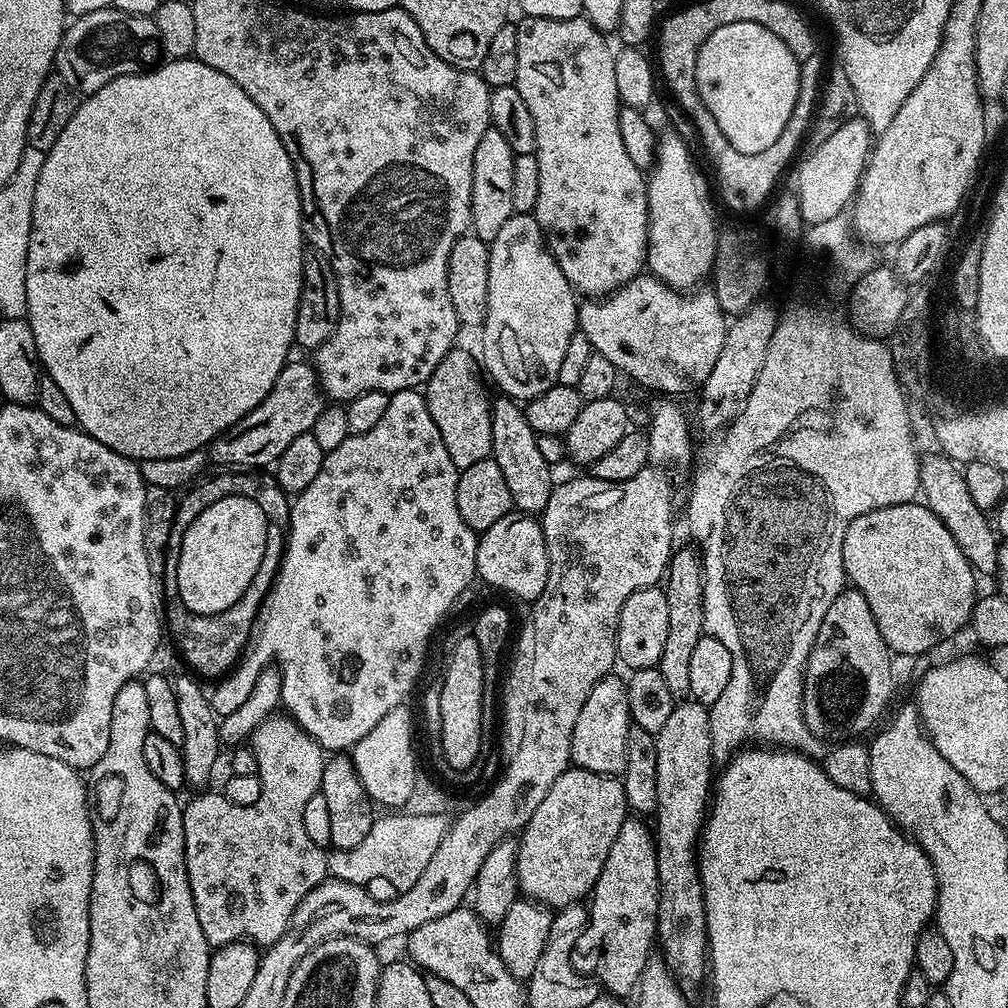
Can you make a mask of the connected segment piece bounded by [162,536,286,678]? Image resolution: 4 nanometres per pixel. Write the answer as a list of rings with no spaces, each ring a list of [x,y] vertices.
[[[169,537],[168,544],[162,553],[162,559],[164,559],[162,594],[163,597],[164,594],[166,596],[164,624],[181,656],[190,667],[194,668],[192,670],[197,675],[218,678],[225,675],[239,661],[242,651],[251,639],[257,611],[260,609],[265,595],[272,588],[276,572],[280,568],[285,543],[286,540],[272,540],[272,548],[265,547],[262,562],[259,563],[254,577],[251,578],[250,586],[246,588],[242,597],[234,602],[234,606],[230,606],[229,610],[219,611],[218,614],[200,615],[189,610],[177,594],[176,568],[180,559],[180,541],[177,537]]]

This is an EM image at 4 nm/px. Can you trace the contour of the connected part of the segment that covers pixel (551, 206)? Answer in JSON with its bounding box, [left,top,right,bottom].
[515,15,648,298]

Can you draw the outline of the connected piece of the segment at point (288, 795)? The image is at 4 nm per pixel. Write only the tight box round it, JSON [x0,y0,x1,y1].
[182,714,330,946]

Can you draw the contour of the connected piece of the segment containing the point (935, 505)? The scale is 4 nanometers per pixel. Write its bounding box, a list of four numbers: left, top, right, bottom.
[920,454,1001,577]

